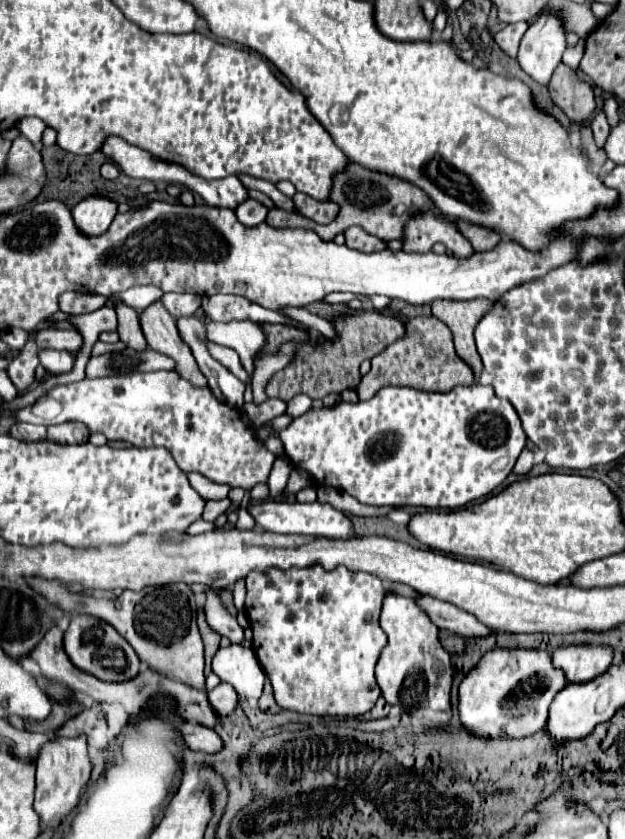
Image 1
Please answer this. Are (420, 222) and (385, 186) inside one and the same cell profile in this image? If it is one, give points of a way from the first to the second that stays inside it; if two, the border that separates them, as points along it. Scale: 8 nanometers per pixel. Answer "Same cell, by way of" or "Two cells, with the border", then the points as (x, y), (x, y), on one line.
Two cells, with the border (400, 240), (402, 239), (403, 227), (405, 226), (406, 220), (410, 216), (415, 215), (415, 213), (424, 210), (429, 210), (430, 208), (434, 208)

